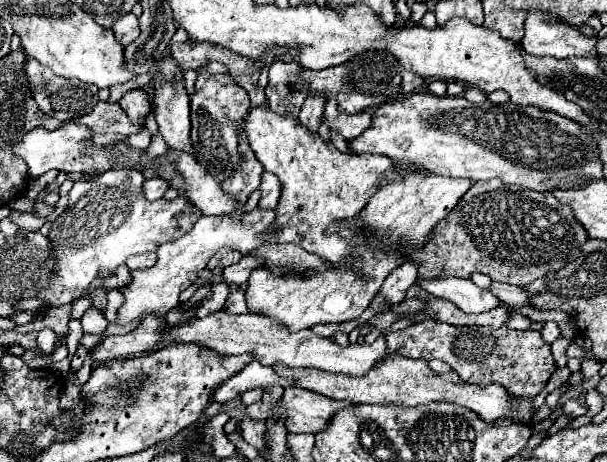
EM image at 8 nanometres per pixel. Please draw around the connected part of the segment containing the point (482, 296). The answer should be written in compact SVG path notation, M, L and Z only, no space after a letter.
M435 278L435 280L419 280L417 286L431 292L433 296L439 296L443 300L453 302L463 312L479 314L487 312L487 308L497 308L499 300L479 286L475 286L471 280L463 278Z

